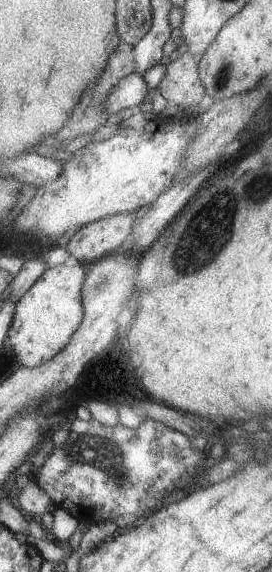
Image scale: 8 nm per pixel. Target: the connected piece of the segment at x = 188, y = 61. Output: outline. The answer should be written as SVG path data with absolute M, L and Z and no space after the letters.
M187 53L171 61L157 90L179 108L192 108L201 102L206 89L198 70L199 58Z

